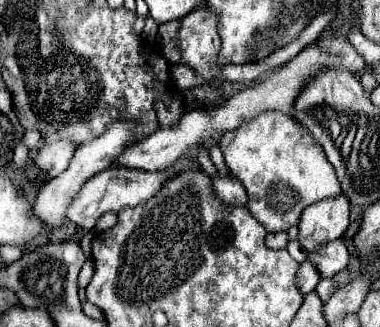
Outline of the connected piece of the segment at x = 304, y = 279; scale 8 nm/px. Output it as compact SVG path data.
M305 259L297 271L297 281L299 281L299 289L303 295L307 295L309 291L313 291L317 287L317 283L321 281L317 267L311 263L311 259Z

